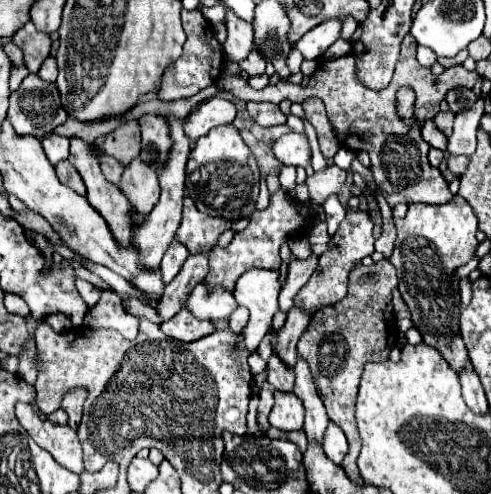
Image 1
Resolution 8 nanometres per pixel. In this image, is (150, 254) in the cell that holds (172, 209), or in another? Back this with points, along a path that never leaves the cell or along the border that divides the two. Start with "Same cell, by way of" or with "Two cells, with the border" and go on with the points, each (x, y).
Same cell, by way of (160, 222)

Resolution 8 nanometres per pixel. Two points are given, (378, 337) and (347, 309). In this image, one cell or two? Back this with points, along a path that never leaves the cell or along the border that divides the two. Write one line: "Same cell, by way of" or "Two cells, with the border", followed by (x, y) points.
Same cell, by way of (362, 327)

